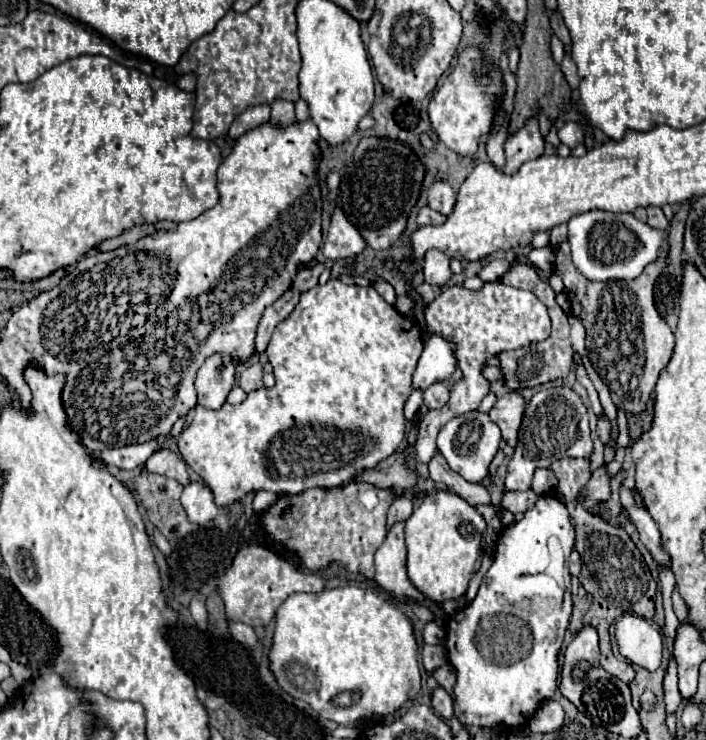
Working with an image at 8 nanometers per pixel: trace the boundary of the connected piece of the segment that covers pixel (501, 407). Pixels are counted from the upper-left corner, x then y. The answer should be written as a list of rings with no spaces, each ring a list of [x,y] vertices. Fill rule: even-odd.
[[[512,390],[512,392],[500,396],[498,402],[494,404],[494,408],[490,410],[490,418],[500,426],[502,438],[510,446],[516,446],[518,430],[520,430],[522,416],[524,416],[524,408],[526,408],[524,396],[520,392]]]

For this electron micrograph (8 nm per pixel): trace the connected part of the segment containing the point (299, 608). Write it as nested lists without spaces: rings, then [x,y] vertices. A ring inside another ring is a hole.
[[[358,586],[328,588],[318,594],[290,594],[276,610],[268,660],[270,670],[284,692],[308,702],[320,716],[336,724],[392,714],[420,690],[418,646],[410,620],[378,592]],[[342,694],[348,694],[346,702],[340,698]]]

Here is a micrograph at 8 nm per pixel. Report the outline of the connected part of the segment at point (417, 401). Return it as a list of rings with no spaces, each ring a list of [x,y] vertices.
[[[414,390],[414,392],[410,394],[406,406],[404,406],[404,416],[406,416],[406,420],[412,420],[412,416],[420,410],[420,406],[422,406],[422,390]]]

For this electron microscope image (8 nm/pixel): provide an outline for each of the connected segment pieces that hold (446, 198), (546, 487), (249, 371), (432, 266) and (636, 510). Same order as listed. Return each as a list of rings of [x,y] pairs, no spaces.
[[[434,182],[428,190],[428,206],[440,214],[450,214],[456,202],[454,190],[446,182]]]
[[[536,468],[534,472],[534,492],[536,494],[550,494],[554,490],[554,474],[550,468]]]
[[[252,364],[240,374],[240,388],[244,392],[252,392],[262,388],[262,364]]]
[[[430,248],[424,256],[424,280],[432,286],[446,286],[450,278],[452,270],[446,254],[438,248]]]
[[[622,486],[622,490],[620,490],[620,498],[622,498],[624,508],[628,508],[630,518],[632,518],[632,522],[636,524],[636,528],[638,528],[638,532],[640,532],[642,544],[650,550],[652,558],[654,558],[660,566],[670,568],[670,556],[668,556],[666,550],[662,548],[660,530],[658,530],[656,522],[652,520],[652,516],[646,512],[646,508],[636,506],[636,502],[634,502],[634,498],[632,498],[632,492],[630,492],[628,488],[624,488],[624,486]]]

